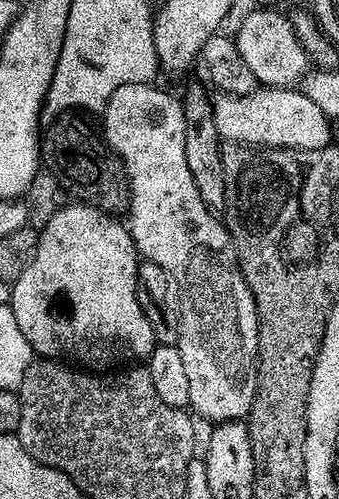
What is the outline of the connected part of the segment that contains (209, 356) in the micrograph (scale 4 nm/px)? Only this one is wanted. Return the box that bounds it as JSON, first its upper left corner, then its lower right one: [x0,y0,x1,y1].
[102,84,260,424]

